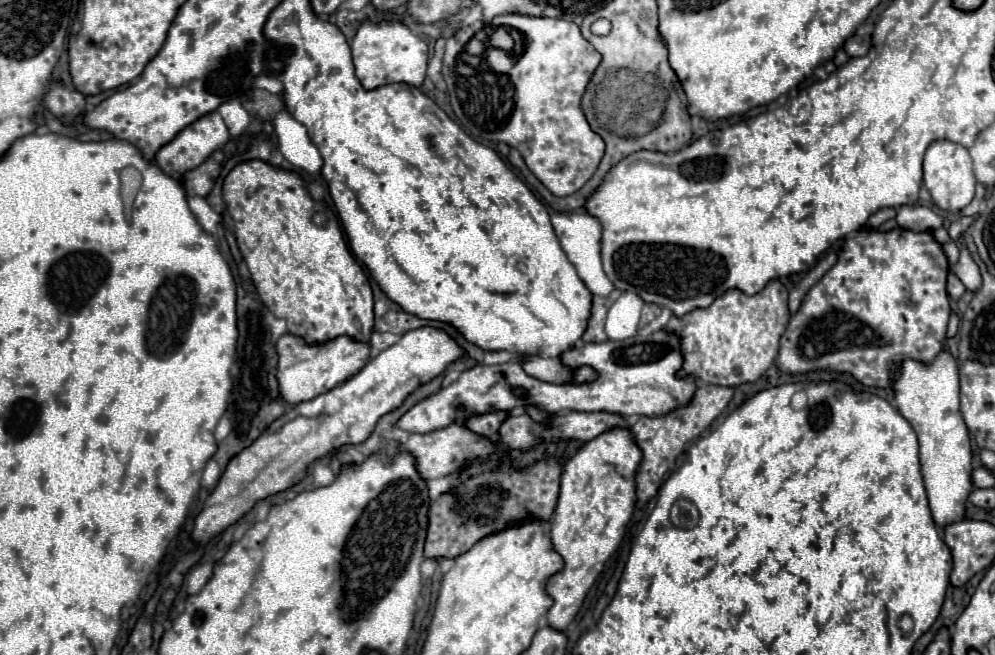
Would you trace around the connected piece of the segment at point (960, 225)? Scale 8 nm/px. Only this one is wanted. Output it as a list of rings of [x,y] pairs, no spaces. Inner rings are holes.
[[[964,215],[964,217],[960,217],[958,221],[954,221],[954,223],[950,225],[950,229],[948,229],[950,237],[952,237],[952,239],[958,239],[958,235],[960,235],[960,233],[964,233],[964,231],[972,225],[972,221],[974,221],[976,217],[978,217],[978,215],[970,215],[970,217],[966,217],[966,215]]]

